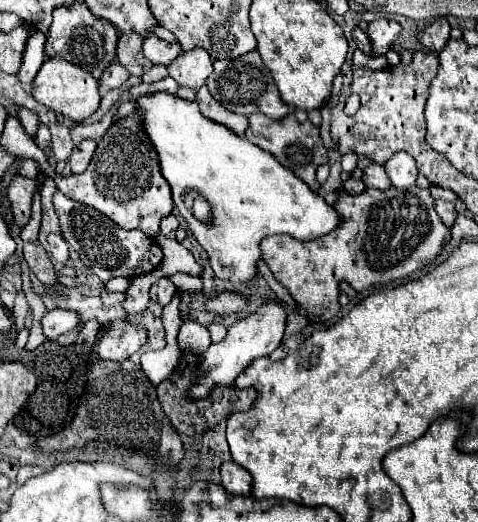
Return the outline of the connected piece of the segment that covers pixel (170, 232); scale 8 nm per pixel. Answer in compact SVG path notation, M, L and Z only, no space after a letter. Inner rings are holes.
M168 215L168 217L164 217L164 219L162 219L160 233L162 233L164 237L174 239L174 237L176 237L176 229L178 229L178 221L176 221L176 217L174 217L174 215Z

